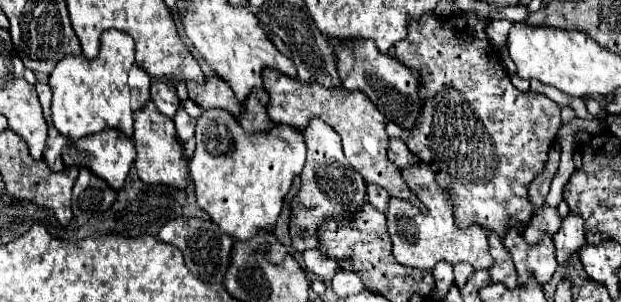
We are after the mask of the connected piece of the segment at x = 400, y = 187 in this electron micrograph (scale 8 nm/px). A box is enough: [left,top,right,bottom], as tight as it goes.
[262,68,420,204]

